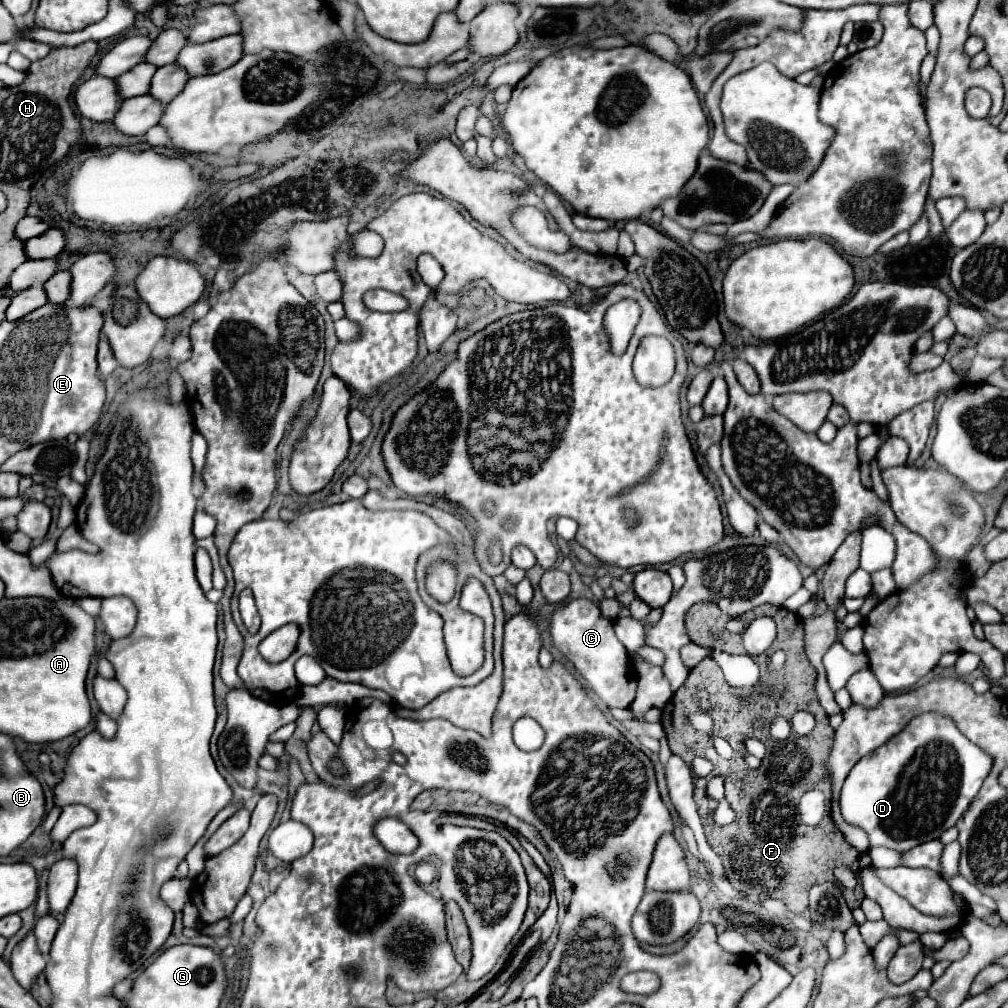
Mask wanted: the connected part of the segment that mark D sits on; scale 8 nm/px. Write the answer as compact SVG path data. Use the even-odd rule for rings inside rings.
M938 713L918 715L902 733L898 733L898 737L892 737L886 745L878 747L872 755L866 755L854 765L840 793L840 811L846 823L868 833L872 847L882 845L888 849L906 851L920 843L938 839L946 829L954 827L976 797L990 769L992 757L968 741L948 717Z

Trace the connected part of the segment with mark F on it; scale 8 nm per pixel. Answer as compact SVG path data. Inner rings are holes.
M774 607L774 621L778 625L778 637L772 647L778 647L786 653L786 667L774 679L774 687L780 685L786 689L784 703L776 703L774 699L770 699L768 707L755 707L747 703L746 697L756 691L730 687L720 667L708 656L690 670L686 683L662 709L662 725L668 729L668 735L670 731L678 735L678 743L672 741L672 737L668 737L668 741L672 749L678 747L678 755L684 761L690 761L690 755L706 757L714 765L710 777L722 775L726 779L726 799L738 819L728 827L718 827L714 823L704 825L704 833L712 849L722 857L726 877L732 887L746 893L748 901L758 903L772 897L784 901L792 911L800 913L808 907L810 885L814 885L816 881L832 881L834 867L848 865L852 871L858 873L858 853L844 841L842 833L838 833L830 815L824 815L822 823L818 823L816 827L806 825L798 815L798 801L806 791L830 789L826 759L832 747L834 729L830 727L828 715L814 693L816 673L804 655L802 619L784 607ZM700 691L708 691L708 712L711 710L710 717L714 722L716 735L724 737L732 745L732 759L722 759L712 747L710 737L694 731L688 719L684 719L684 715L690 711L690 695L698 697ZM742 695L745 700L738 701L738 697ZM774 709L778 709L778 713L784 713L786 717L792 717L796 711L808 711L816 717L816 727L810 735L802 737L792 733L786 741L776 741L768 735L766 727L756 729L752 725L752 719L770 717ZM748 735L756 735L766 745L766 757L758 769L750 769L744 763L744 737Z

